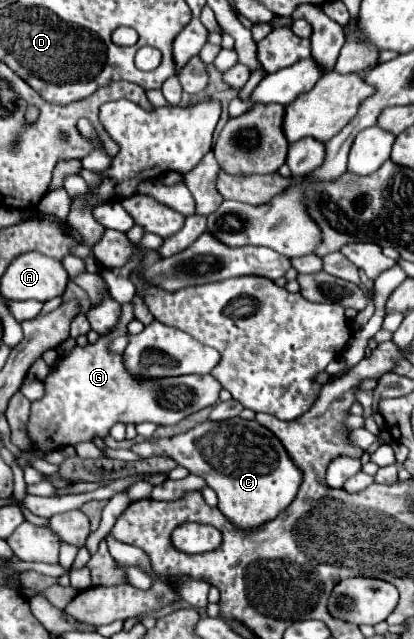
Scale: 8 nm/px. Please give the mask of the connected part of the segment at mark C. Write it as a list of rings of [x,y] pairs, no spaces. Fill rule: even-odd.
[[[242,417],[204,421],[172,439],[134,443],[132,451],[140,457],[168,455],[190,473],[204,477],[218,495],[218,509],[240,529],[254,529],[284,511],[294,501],[304,477],[274,433],[258,421]]]

